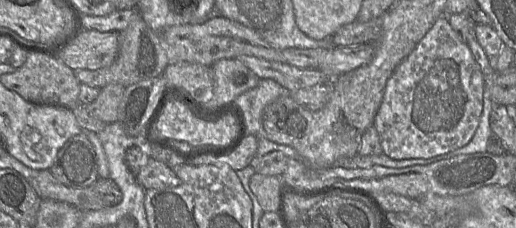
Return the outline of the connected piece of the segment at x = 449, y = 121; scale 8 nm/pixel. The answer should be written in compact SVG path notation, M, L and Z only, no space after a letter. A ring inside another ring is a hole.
M448 16L440 17L387 81L374 119L383 153L395 160L428 159L467 145L479 125L483 99L484 75L479 65L469 46L452 29Z

